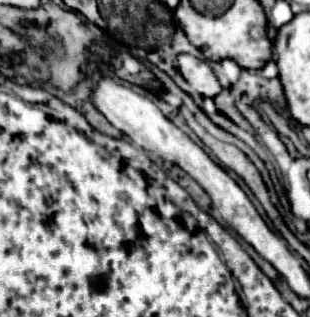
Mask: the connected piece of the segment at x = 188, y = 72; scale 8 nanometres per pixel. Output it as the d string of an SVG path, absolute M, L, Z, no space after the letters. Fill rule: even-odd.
M179 55L177 69L187 79L187 83L203 97L215 97L221 93L221 85L207 61L193 55Z

